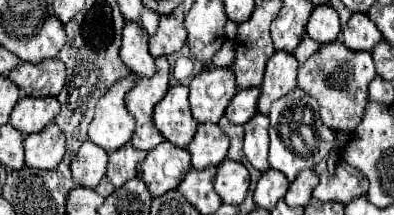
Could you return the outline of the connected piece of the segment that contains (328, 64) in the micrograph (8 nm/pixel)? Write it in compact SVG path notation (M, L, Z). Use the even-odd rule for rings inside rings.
M341 41L321 45L305 63L299 65L297 85L319 103L319 113L323 123L329 129L337 131L355 131L361 123L365 105L367 105L367 85L375 79L375 67L371 53L351 51Z

